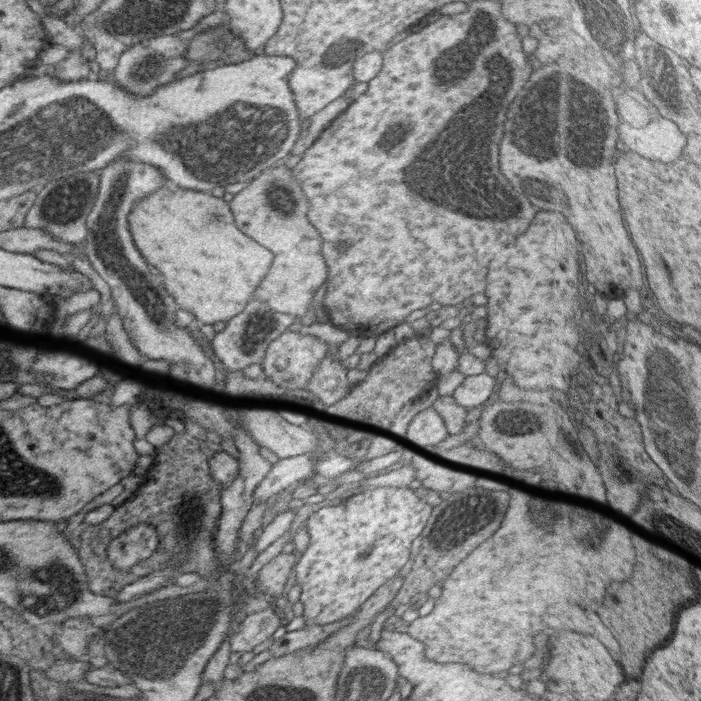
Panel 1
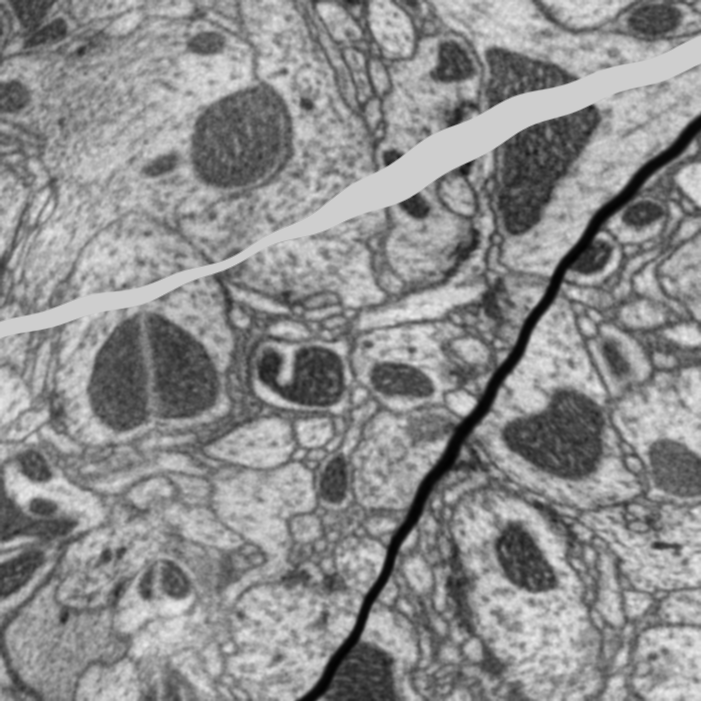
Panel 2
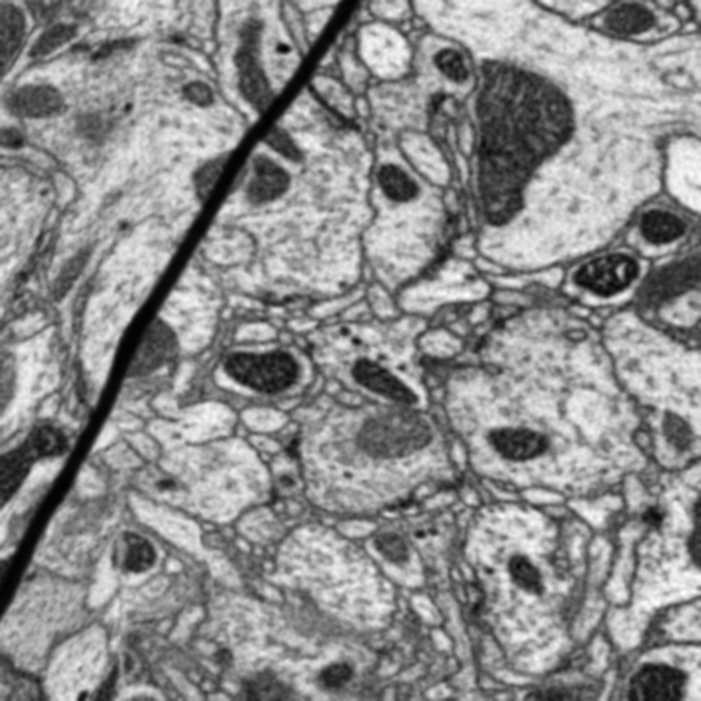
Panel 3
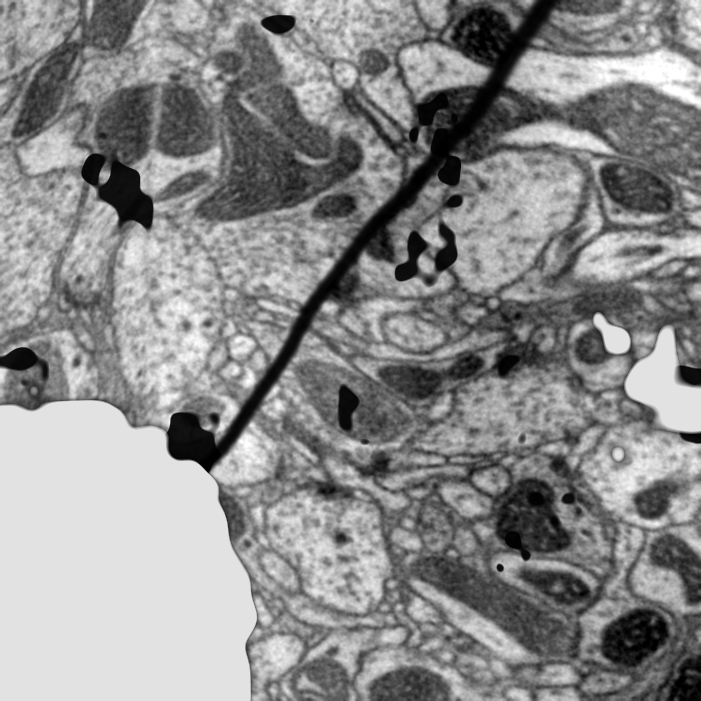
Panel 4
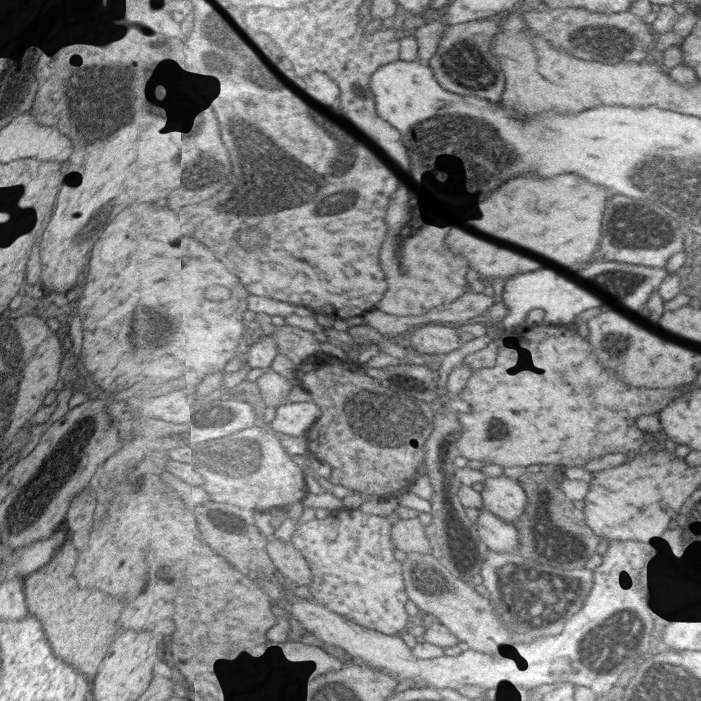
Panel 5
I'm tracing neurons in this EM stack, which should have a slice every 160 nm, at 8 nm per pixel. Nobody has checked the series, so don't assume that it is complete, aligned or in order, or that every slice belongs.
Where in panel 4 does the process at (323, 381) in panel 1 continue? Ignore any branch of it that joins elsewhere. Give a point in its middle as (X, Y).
(363, 322)

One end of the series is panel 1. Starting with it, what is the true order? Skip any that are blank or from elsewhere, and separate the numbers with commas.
1, 4, 5, 3, 2

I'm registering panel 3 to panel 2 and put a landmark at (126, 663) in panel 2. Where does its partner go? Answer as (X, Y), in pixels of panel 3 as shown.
(90, 629)

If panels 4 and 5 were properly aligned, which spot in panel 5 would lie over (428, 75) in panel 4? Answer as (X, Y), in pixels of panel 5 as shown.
(410, 105)

